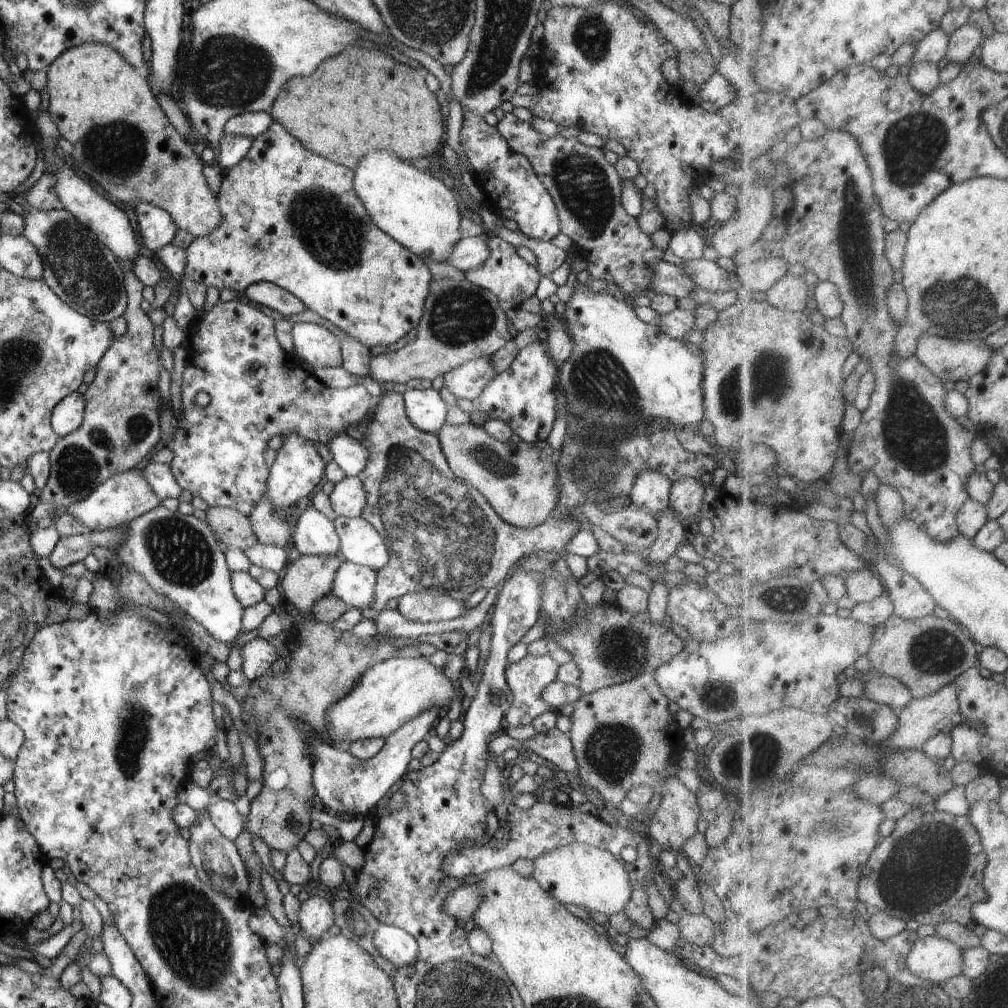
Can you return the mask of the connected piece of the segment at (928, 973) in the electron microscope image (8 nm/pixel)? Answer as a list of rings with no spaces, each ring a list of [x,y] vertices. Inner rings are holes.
[[[940,934],[921,938],[908,958],[919,977],[939,985],[965,974],[965,949]]]

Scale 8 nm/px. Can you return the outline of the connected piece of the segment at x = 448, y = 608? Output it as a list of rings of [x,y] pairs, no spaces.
[[[411,592],[411,593],[406,593],[404,596],[401,596],[398,599],[398,605],[396,610],[398,610],[398,612],[407,621],[414,621],[415,623],[437,623],[440,621],[449,621],[458,618],[461,614],[464,614],[466,611],[472,610],[472,609],[464,610],[464,604],[467,600],[468,598],[453,599],[447,593],[444,594],[442,592],[438,592],[438,593]]]

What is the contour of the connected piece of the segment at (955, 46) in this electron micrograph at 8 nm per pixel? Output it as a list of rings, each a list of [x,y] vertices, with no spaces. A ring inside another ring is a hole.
[[[971,23],[962,27],[951,36],[950,48],[947,52],[949,62],[958,62],[965,66],[974,58],[980,44],[985,42],[984,32],[980,26]]]

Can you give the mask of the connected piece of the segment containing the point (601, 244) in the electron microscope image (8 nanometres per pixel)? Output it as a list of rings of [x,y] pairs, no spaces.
[[[506,113],[495,127],[514,152],[525,156],[530,161],[534,172],[548,189],[557,208],[560,233],[570,238],[578,252],[583,253],[587,258],[588,266],[585,269],[589,275],[594,280],[606,280],[607,283],[616,284],[626,295],[632,292],[651,294],[653,269],[660,261],[664,261],[665,251],[658,249],[652,239],[640,230],[637,220],[624,210],[620,202],[622,178],[618,171],[606,161],[604,157],[606,150],[586,146],[574,137],[565,138],[560,135],[549,137],[538,134],[533,130],[531,122],[523,122],[513,113]]]

